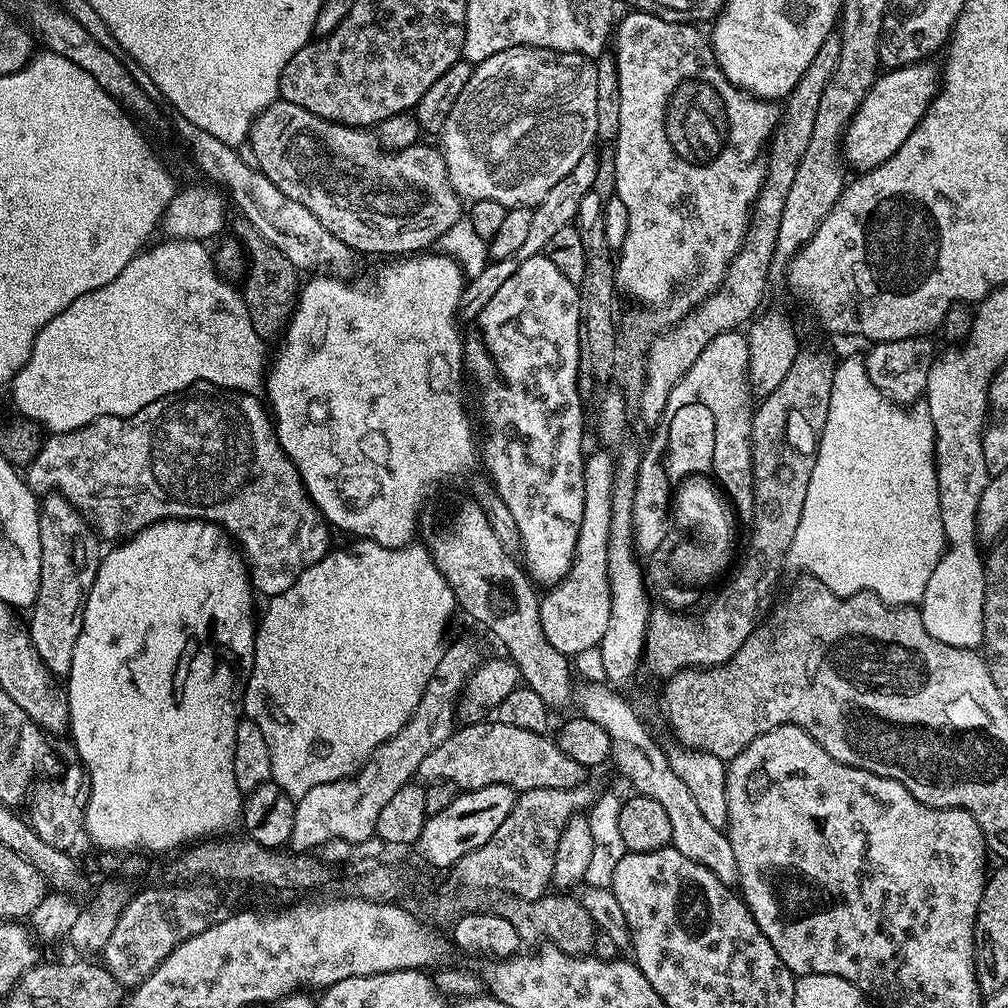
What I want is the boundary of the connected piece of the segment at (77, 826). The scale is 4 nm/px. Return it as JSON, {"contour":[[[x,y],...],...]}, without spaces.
{"contour":[[[70,746],[65,748],[62,752],[65,759],[62,772],[56,780],[51,784],[37,781],[31,787],[26,804],[26,818],[38,838],[55,849],[69,851],[73,842],[83,833],[84,812],[89,802],[90,786],[88,772],[75,749]]]}

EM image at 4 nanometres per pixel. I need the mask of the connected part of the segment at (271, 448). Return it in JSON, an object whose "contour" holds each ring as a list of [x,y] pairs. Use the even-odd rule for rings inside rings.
{"contour":[[[192,384],[181,392],[158,398],[158,402],[150,402],[132,416],[103,416],[78,430],[49,435],[41,443],[38,454],[26,465],[28,486],[37,494],[56,493],[65,496],[69,504],[77,508],[84,519],[94,526],[97,537],[104,539],[105,536],[106,539],[112,540],[111,542],[123,542],[158,520],[206,520],[210,524],[219,524],[238,545],[247,563],[253,589],[259,595],[261,592],[264,598],[277,596],[290,590],[290,586],[294,586],[296,579],[306,569],[314,566],[314,562],[321,560],[330,551],[330,525],[304,491],[304,483],[298,470],[288,461],[288,455],[282,450],[269,409],[261,401],[260,405],[256,399],[257,397],[250,392],[232,392],[228,388],[215,388],[213,384]]]}

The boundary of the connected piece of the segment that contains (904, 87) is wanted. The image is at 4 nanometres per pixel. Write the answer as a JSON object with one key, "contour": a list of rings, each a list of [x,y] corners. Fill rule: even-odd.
{"contour":[[[932,62],[907,64],[905,68],[893,68],[877,75],[876,81],[870,86],[862,106],[848,123],[842,141],[842,156],[849,169],[856,168],[857,173],[869,172],[877,168],[886,158],[910,138],[914,126],[926,114],[930,102],[935,98],[942,79],[942,72]]]}

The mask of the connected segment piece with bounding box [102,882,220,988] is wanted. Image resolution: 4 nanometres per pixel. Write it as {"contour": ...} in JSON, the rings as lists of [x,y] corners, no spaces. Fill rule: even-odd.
{"contour":[[[204,882],[146,888],[126,903],[102,953],[106,971],[126,988],[144,981],[186,938],[208,929],[216,916],[214,910],[220,904],[219,894],[212,889],[215,887]]]}

